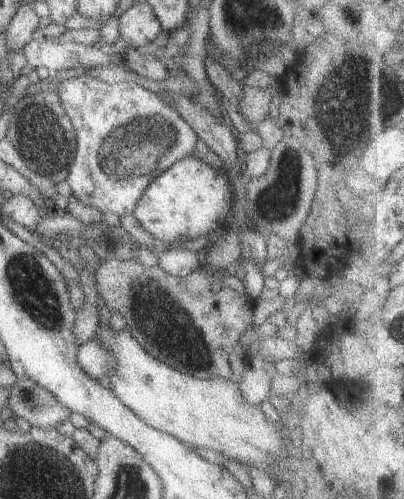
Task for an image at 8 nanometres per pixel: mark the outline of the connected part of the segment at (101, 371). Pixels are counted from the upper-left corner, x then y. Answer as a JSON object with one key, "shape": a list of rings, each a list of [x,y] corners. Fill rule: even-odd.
{"shape":[[[89,340],[78,346],[75,352],[75,362],[91,380],[96,381],[107,372],[111,372],[115,366],[111,352],[101,348],[95,340]]]}

